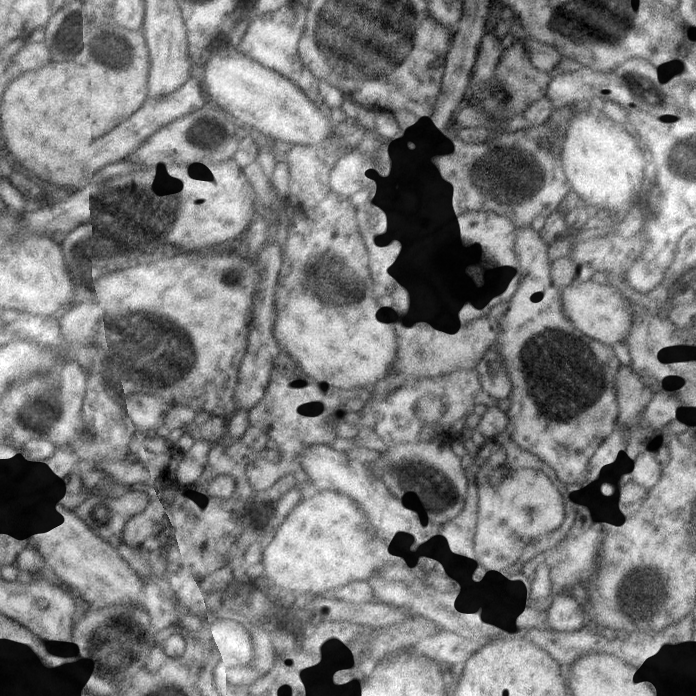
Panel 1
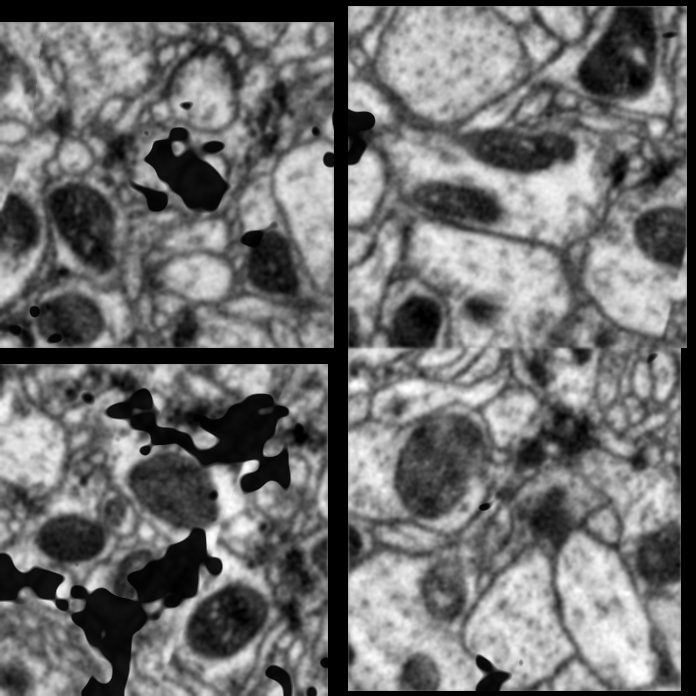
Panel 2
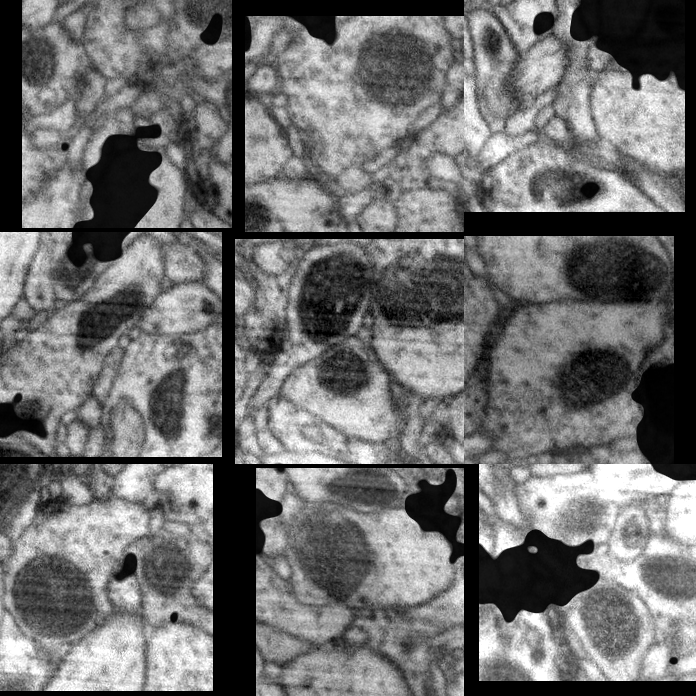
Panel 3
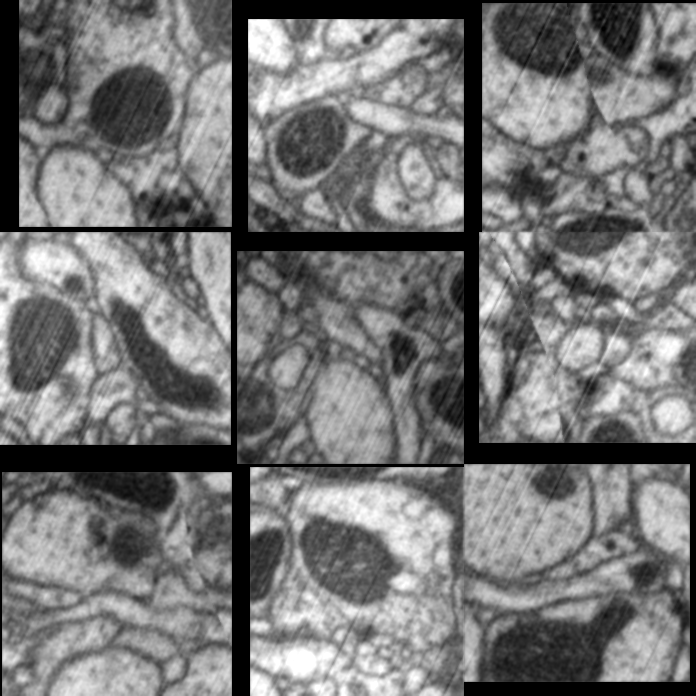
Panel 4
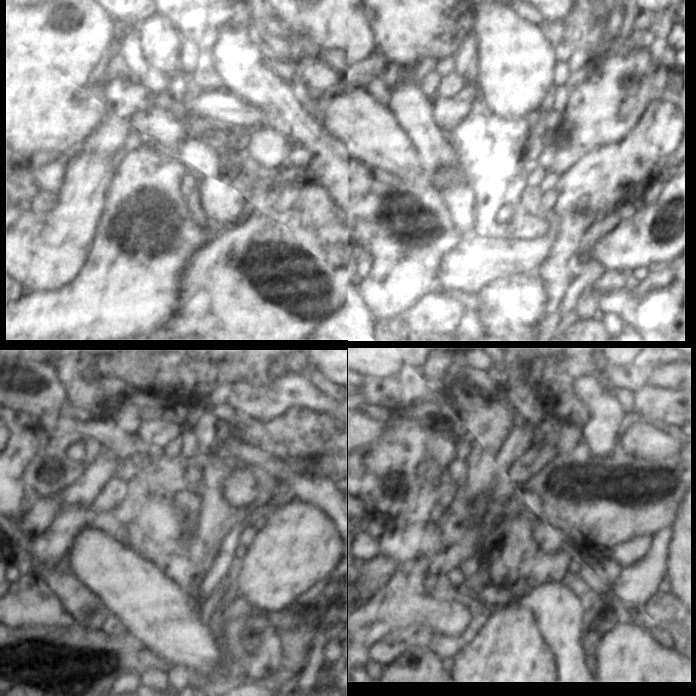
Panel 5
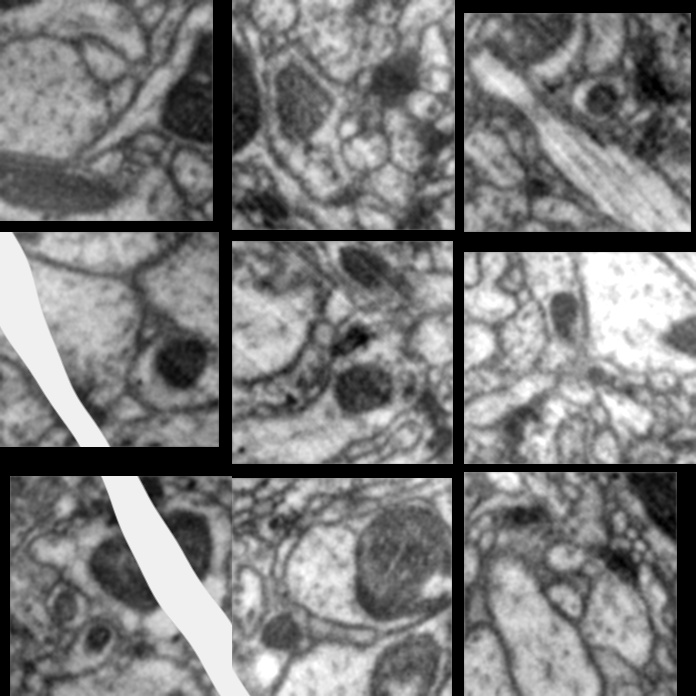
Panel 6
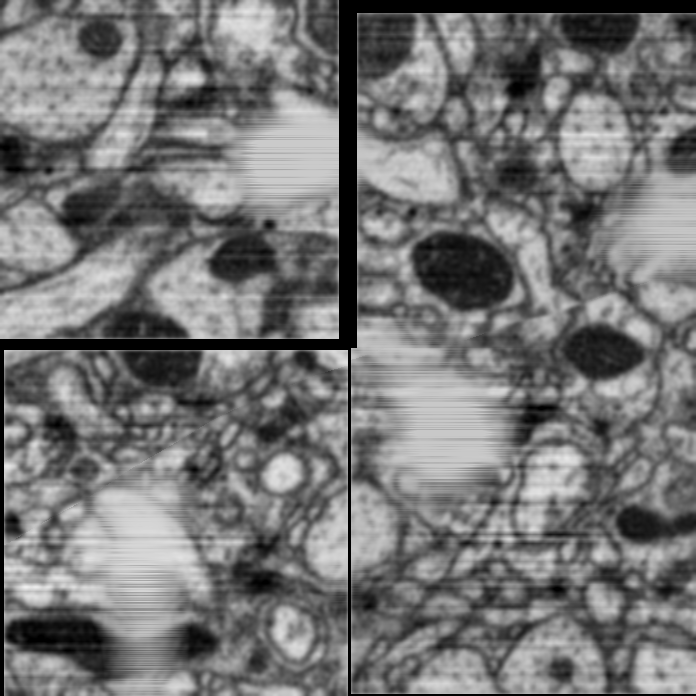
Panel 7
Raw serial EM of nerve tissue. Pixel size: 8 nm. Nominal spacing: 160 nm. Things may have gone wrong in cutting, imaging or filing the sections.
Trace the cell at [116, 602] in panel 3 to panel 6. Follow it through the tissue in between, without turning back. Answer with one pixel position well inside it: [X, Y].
[570, 601]

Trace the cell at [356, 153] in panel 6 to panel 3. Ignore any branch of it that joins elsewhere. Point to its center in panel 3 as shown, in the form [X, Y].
[355, 87]

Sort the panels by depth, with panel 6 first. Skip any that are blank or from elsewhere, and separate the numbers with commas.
6, 2, 3, 4, 1, 7, 5

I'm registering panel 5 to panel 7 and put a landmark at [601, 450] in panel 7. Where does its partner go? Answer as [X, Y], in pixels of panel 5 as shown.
[519, 413]

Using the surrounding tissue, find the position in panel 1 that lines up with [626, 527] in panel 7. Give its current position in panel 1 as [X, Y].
[585, 557]

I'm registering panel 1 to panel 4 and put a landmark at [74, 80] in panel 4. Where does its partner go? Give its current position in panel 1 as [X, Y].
[586, 570]

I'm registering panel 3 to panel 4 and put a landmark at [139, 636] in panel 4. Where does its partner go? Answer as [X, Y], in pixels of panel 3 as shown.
[317, 649]

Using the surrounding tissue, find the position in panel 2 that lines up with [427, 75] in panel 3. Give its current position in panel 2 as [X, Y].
[20, 39]

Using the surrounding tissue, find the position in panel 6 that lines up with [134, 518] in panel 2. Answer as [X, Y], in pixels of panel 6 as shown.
[81, 600]

